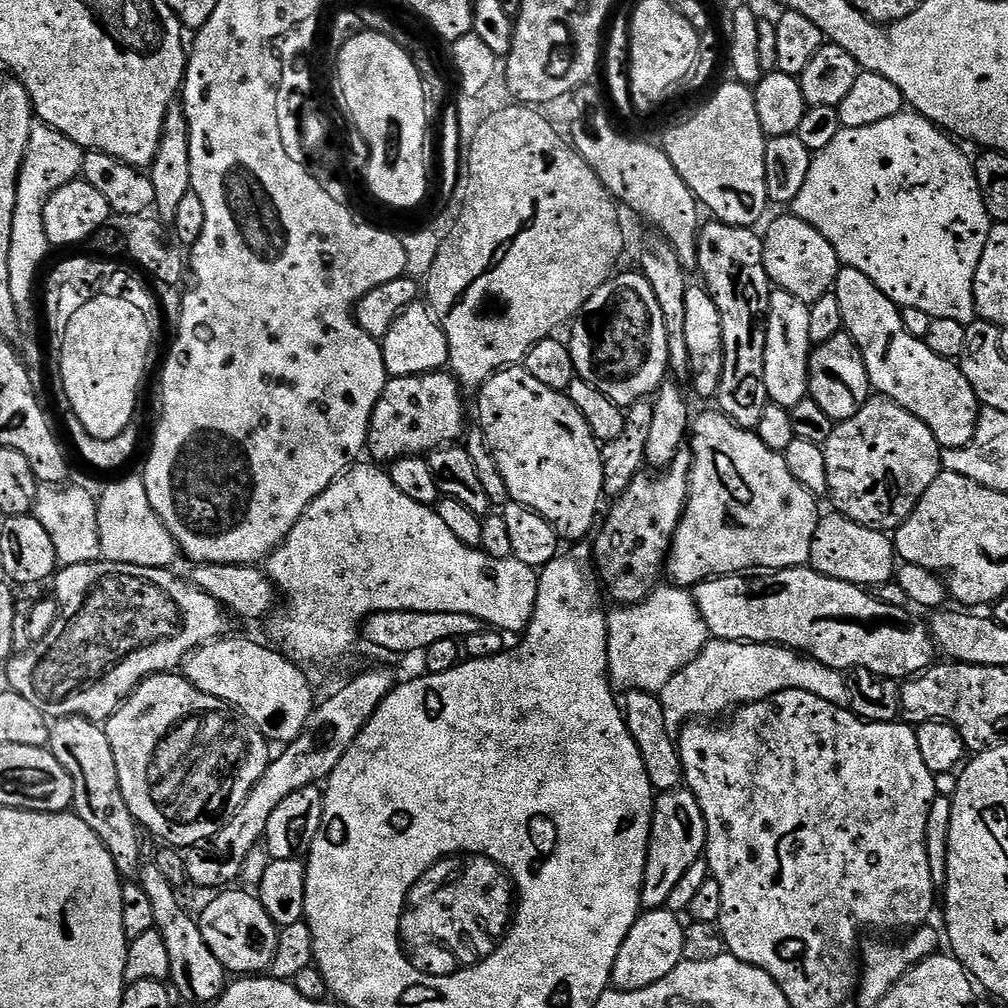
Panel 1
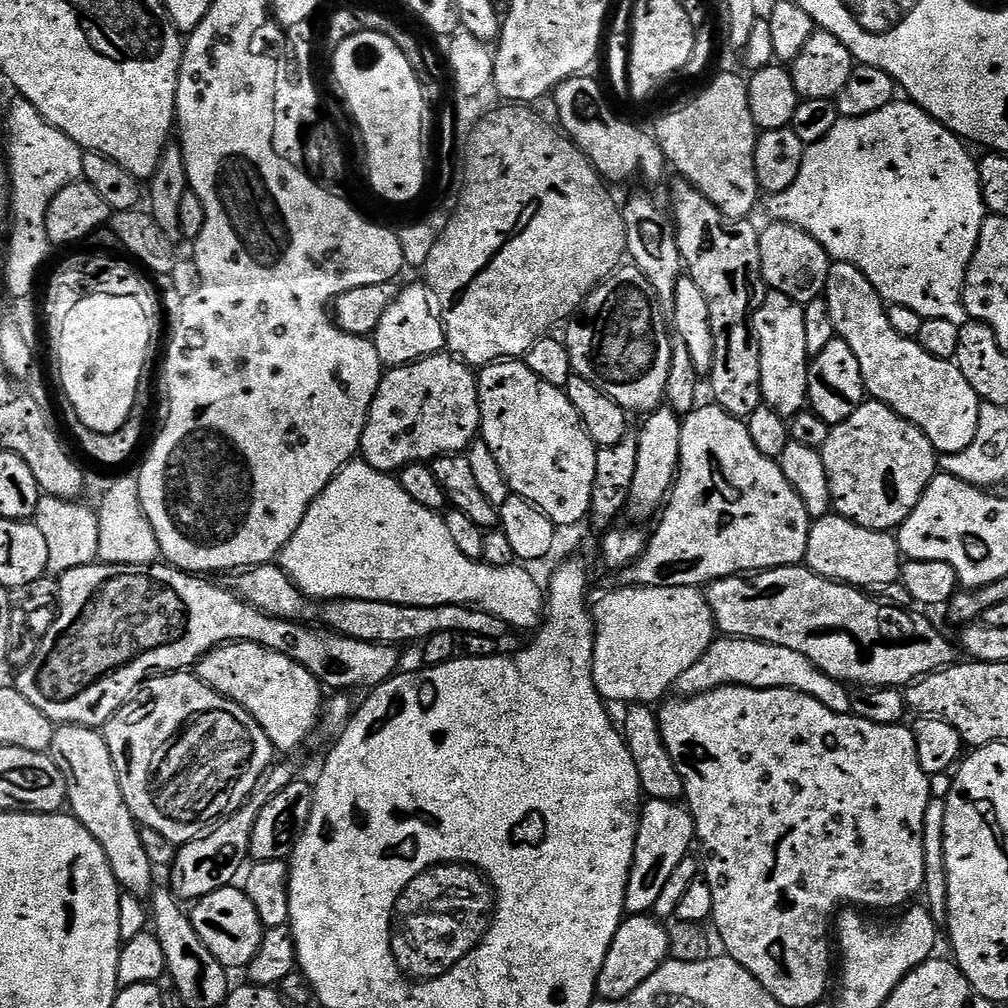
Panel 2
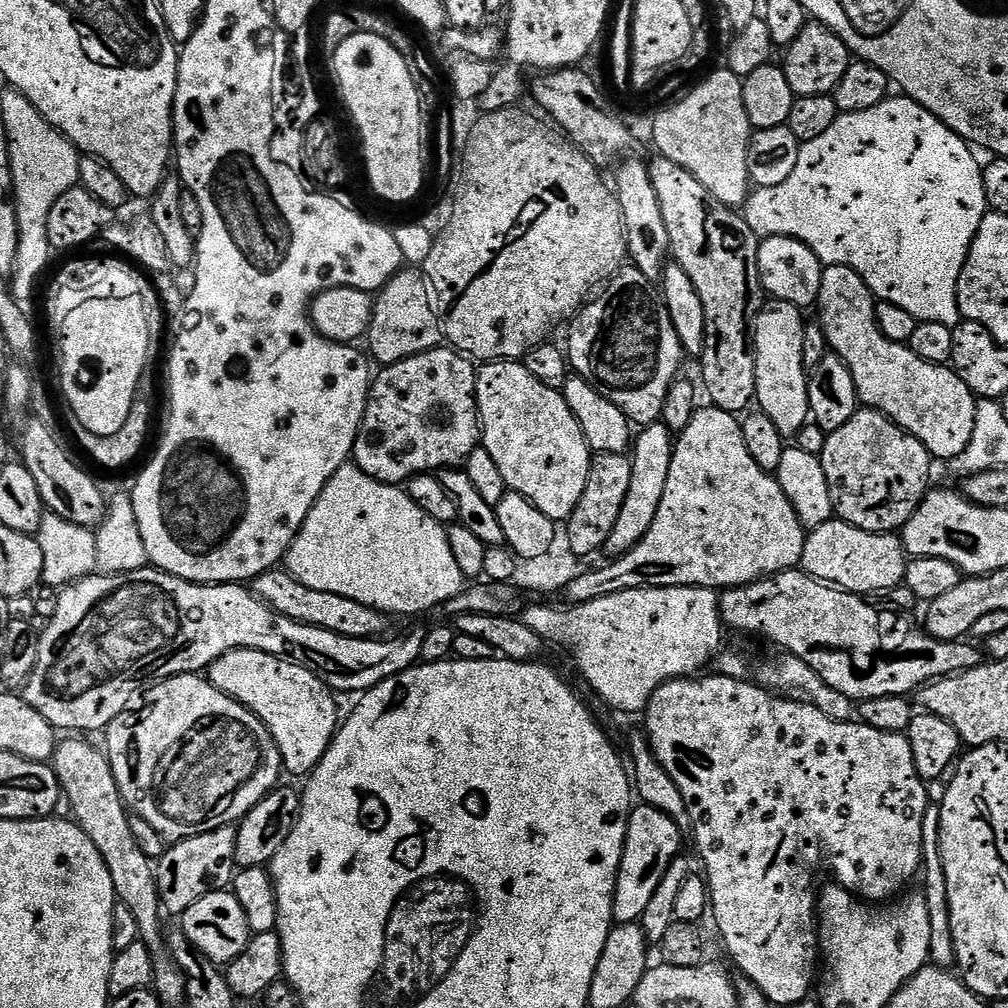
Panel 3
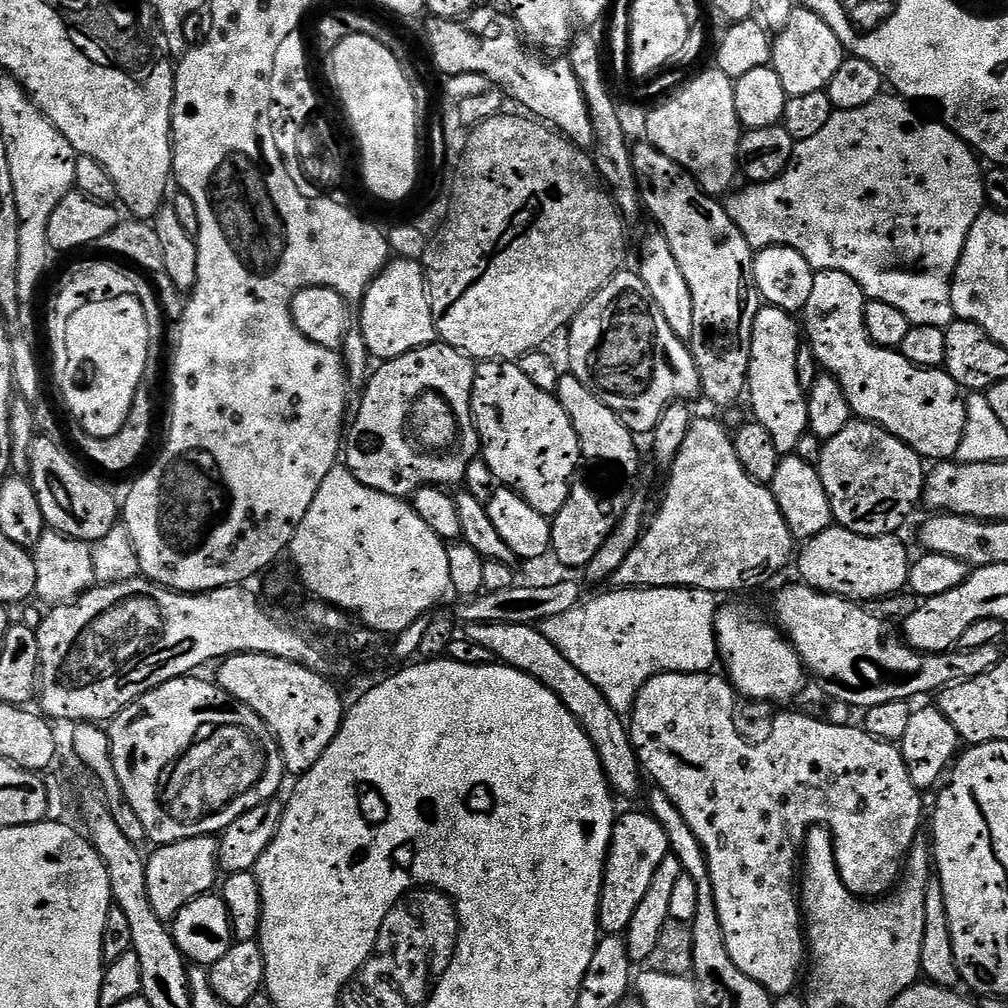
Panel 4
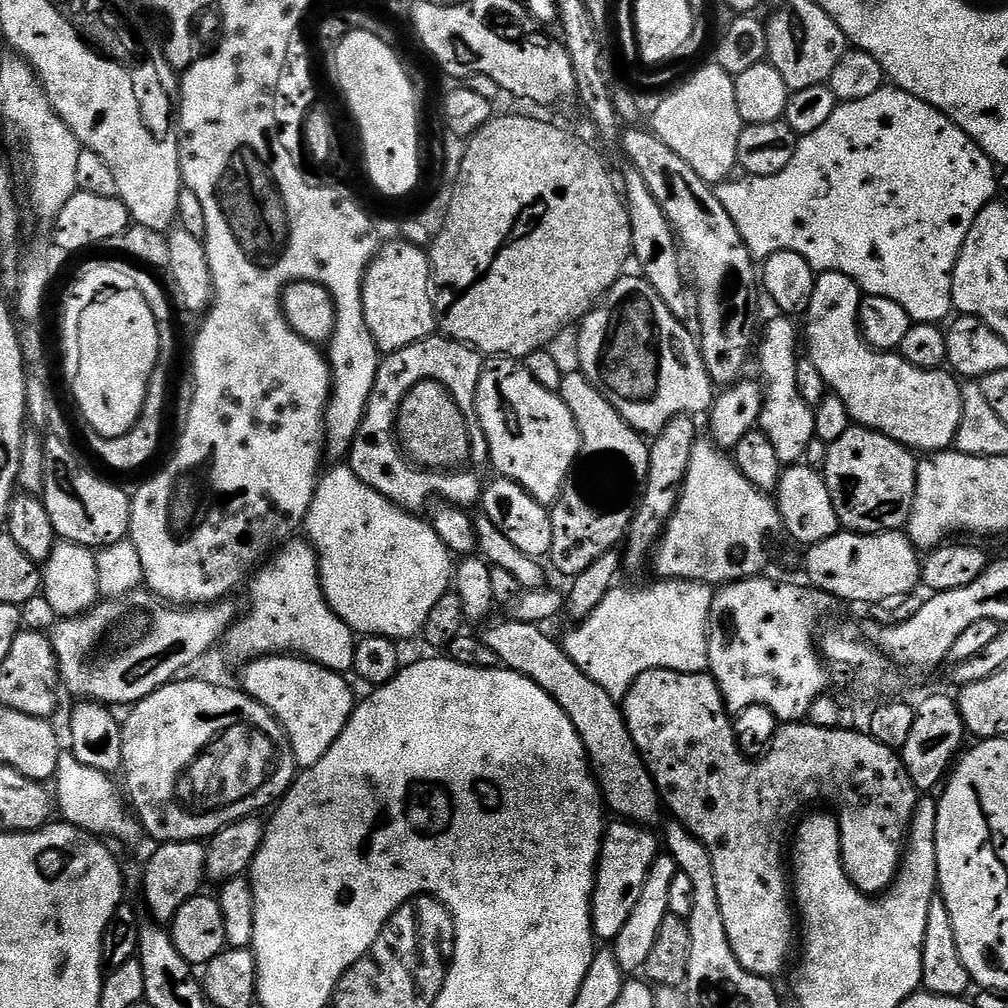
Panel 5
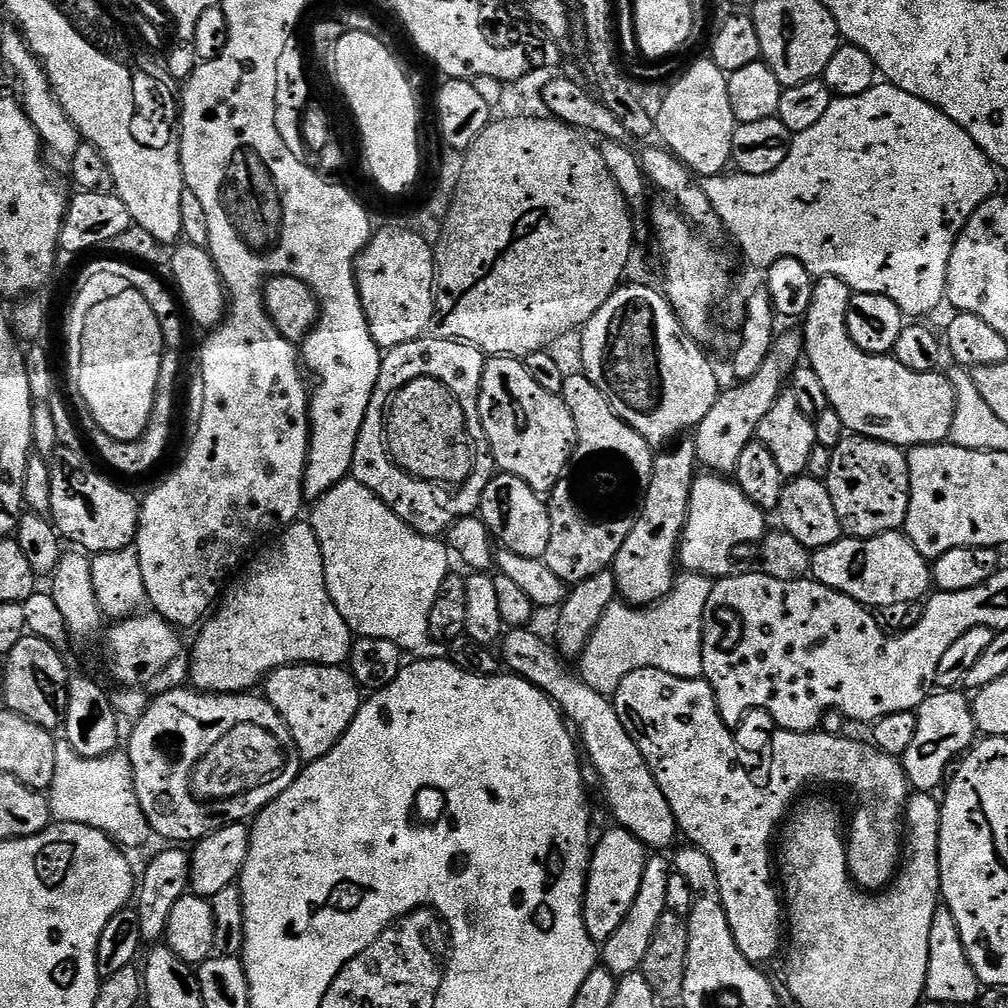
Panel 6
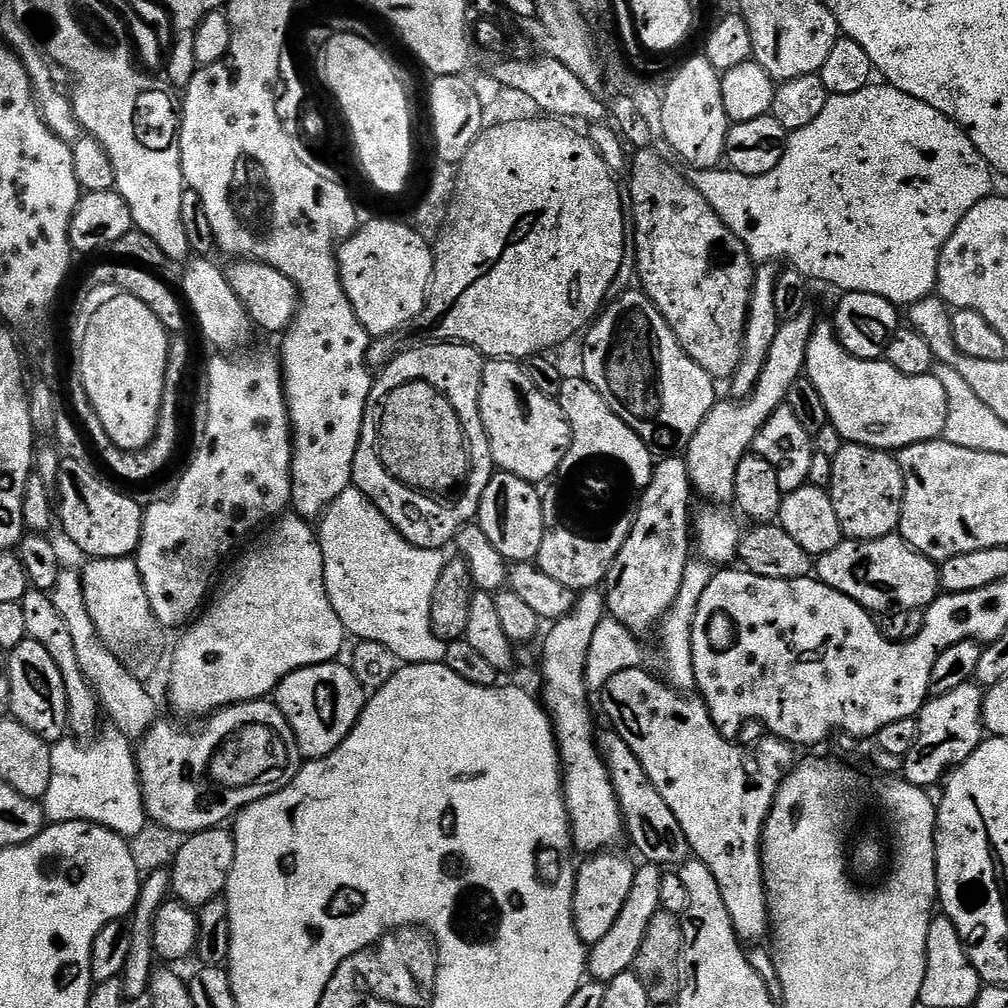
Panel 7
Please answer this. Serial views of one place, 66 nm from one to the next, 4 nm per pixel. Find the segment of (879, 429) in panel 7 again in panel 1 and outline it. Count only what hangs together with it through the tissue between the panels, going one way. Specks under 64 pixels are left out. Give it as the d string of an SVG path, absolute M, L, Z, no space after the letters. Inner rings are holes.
M841 267L834 291L842 309L844 331L851 336L864 360L869 385L875 391L877 388L883 399L893 400L902 410L910 410L914 418L926 422L941 449L966 446L974 438L982 405L959 363L938 358L921 337L910 334L902 326L896 303L886 298L862 270Z

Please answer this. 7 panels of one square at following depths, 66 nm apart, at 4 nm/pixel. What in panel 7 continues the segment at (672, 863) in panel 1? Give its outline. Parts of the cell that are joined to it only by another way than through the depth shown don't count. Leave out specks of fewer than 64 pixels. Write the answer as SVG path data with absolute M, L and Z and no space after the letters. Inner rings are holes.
M601 850L589 855L585 864L581 863L576 870L574 886L574 926L578 930L578 938L586 946L602 942L603 936L610 931L610 926L618 922L618 914L622 914L622 906L626 906L626 898L630 898L630 890L634 886L634 874L637 865L620 850Z

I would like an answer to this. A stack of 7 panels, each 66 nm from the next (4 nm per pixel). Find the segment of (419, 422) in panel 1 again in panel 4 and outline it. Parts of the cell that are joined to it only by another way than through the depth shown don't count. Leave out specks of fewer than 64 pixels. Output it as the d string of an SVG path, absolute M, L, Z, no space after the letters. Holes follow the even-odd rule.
M437 342L418 346L418 350L410 350L410 354L383 361L379 367L364 388L356 421L351 421L346 434L342 456L344 460L348 459L345 460L348 469L366 486L401 498L411 498L420 488L429 486L463 485L468 478L468 461L477 459L482 452L482 437L472 414L476 377L476 364L472 357L454 346ZM424 392L439 392L456 412L459 428L457 441L451 450L426 450L422 438L409 423L413 404ZM360 444L377 444L377 448L360 448Z

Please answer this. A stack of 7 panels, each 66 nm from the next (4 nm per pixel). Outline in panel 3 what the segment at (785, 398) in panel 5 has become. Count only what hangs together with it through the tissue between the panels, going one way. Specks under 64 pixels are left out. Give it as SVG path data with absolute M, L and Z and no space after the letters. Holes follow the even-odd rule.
M769 299L756 315L754 342L756 343L756 394L761 413L768 416L786 438L798 433L809 423L808 377L804 367L805 313L790 302Z

